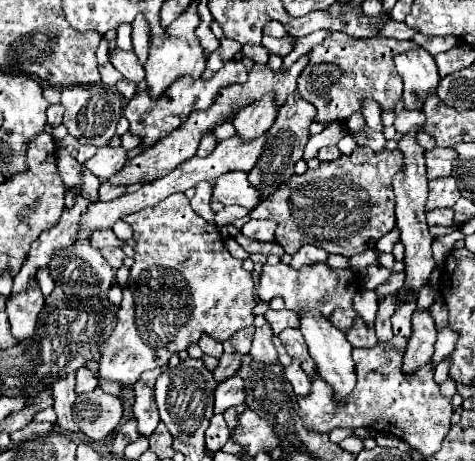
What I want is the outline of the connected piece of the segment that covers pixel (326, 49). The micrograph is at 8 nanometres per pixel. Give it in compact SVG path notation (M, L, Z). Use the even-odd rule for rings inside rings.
M332 32L322 44L310 50L308 64L298 78L298 94L316 106L316 122L330 126L332 122L346 122L354 112L362 112L366 98L380 104L382 112L392 112L402 98L402 78L396 72L394 56L420 46L412 40L390 40L382 36L374 38L350 38L342 32Z

